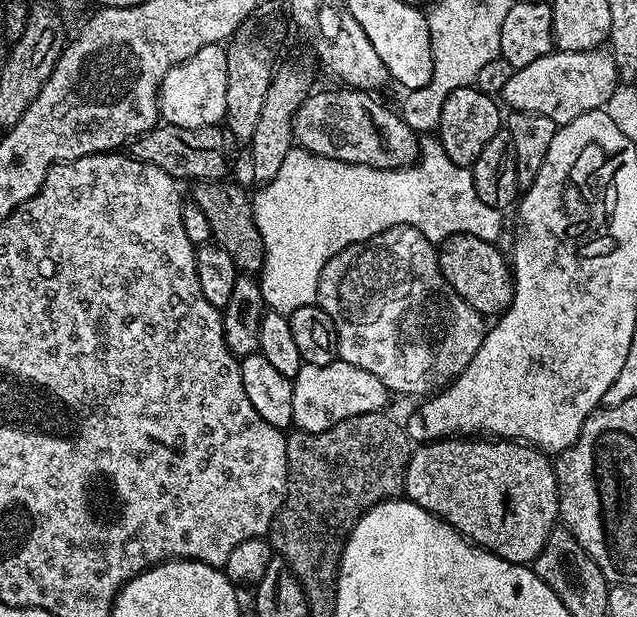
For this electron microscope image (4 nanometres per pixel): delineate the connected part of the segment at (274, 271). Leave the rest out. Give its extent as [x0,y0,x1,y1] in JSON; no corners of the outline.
[252,147,505,315]

